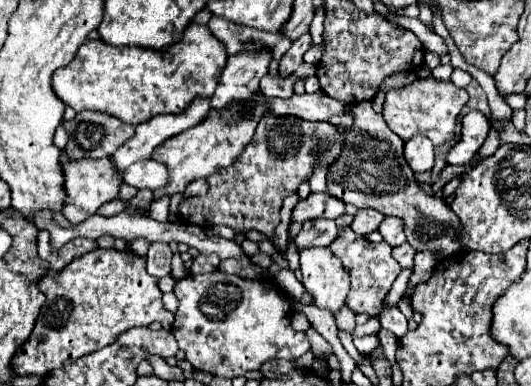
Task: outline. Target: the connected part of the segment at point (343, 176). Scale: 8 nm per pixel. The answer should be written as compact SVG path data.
M362 101L362 103L354 105L352 107L352 117L354 117L354 123L344 133L342 153L328 167L326 193L332 195L332 197L336 197L336 199L340 199L340 201L344 201L344 203L350 203L350 205L354 205L358 209L370 207L370 209L380 211L382 215L400 217L404 221L406 239L408 239L408 243L416 251L428 249L432 253L438 253L440 259L458 253L460 251L460 247L458 247L458 217L454 217L454 213L450 213L450 207L440 197L434 197L434 195L424 193L422 187L416 183L414 173L406 165L406 159L404 159L404 153L402 153L404 141L386 127L382 115L374 113L370 101Z

